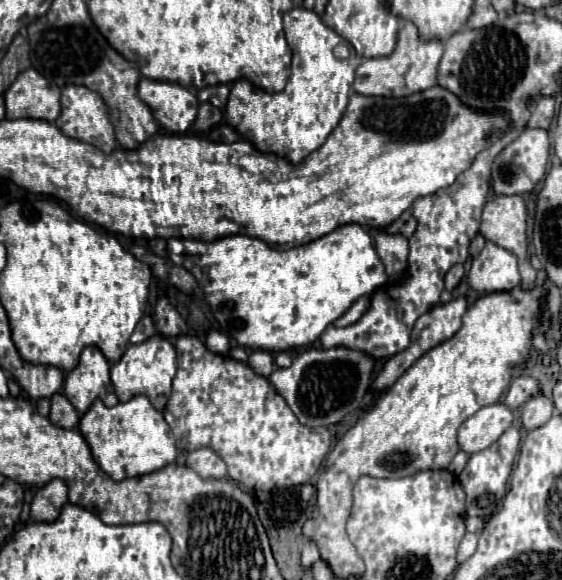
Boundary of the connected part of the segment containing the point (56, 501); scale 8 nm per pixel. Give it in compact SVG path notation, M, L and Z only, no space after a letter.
M52 480L38 488L32 500L32 520L52 522L60 514L62 506L68 502L68 488L64 480Z

